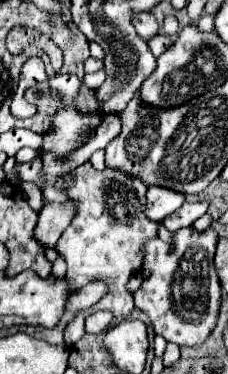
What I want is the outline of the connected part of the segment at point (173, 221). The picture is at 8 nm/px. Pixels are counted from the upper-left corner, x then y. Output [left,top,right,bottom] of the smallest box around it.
[162,202,208,232]

